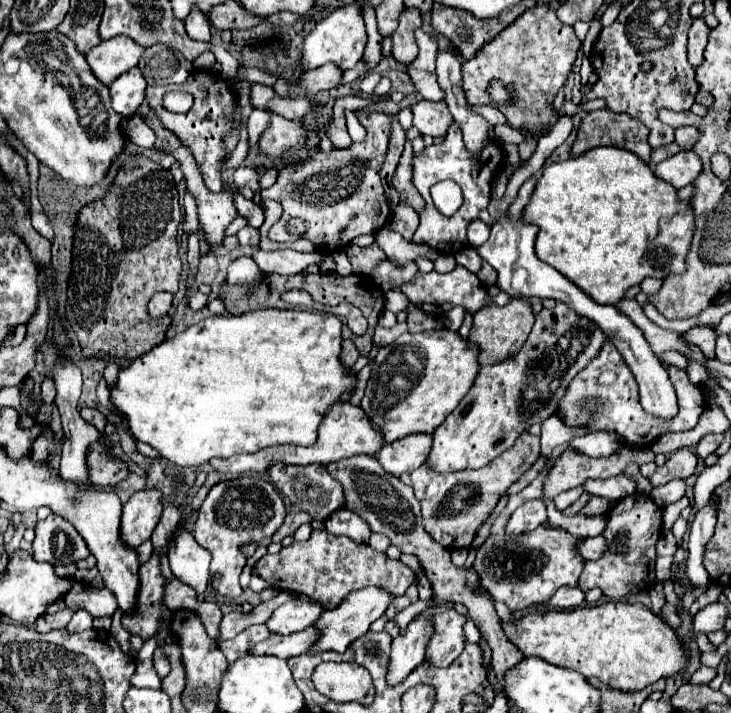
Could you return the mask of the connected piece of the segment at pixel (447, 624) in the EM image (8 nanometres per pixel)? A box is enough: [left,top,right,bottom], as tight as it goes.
[425,608,465,668]

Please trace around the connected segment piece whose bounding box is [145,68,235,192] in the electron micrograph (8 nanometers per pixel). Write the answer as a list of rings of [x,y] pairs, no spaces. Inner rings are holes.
[[[193,68],[189,78],[183,84],[177,84],[171,88],[147,88],[145,90],[145,98],[149,102],[149,108],[161,120],[161,124],[167,130],[171,130],[179,138],[181,144],[185,144],[189,148],[189,152],[193,154],[193,158],[199,166],[199,172],[203,176],[205,186],[211,192],[221,192],[221,168],[223,168],[223,160],[225,160],[223,140],[233,126],[233,102],[235,102],[235,94],[233,94],[231,84],[223,76],[217,76],[217,74],[219,72],[215,72],[215,70]],[[169,90],[185,90],[185,92],[191,92],[195,96],[195,102],[187,114],[171,114],[171,112],[163,110],[161,100],[163,100],[163,94]]]

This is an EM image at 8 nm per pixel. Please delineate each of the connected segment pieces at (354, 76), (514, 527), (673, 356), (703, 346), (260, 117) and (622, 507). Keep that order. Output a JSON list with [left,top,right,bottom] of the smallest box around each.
[[339,62,365,86],[507,500,547,532],[660,351,688,371],[683,326,715,358],[247,111,269,150],[579,494,661,600]]

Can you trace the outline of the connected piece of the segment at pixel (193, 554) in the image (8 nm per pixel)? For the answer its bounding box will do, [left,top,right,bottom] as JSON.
[167,530,211,594]

